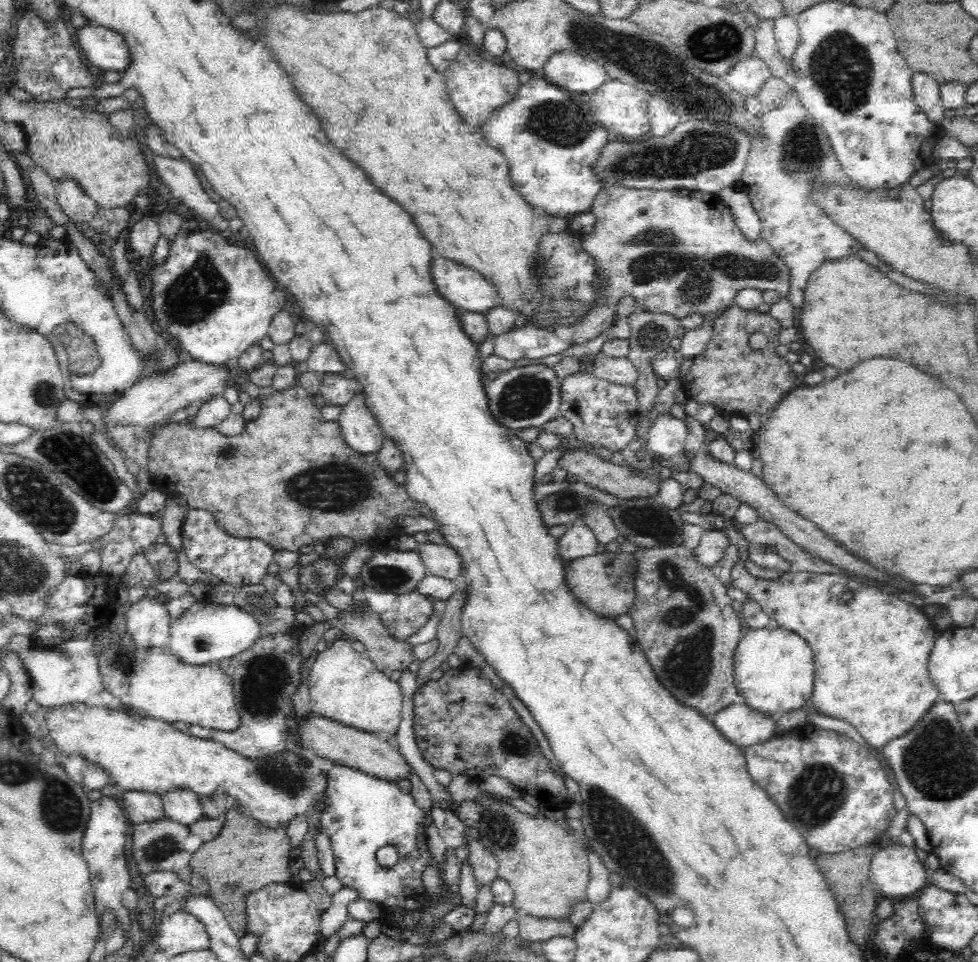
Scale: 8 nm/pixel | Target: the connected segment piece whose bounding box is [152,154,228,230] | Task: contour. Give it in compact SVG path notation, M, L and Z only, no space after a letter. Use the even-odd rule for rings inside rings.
M152 155L156 174L161 178L166 195L182 200L188 208L202 216L206 224L218 230L228 228L228 220L220 218L218 203L213 202L204 192L200 178L196 176L196 167L181 159Z

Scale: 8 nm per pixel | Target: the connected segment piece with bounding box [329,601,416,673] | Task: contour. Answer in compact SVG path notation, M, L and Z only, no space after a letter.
M364 601L362 613L359 611L359 614L356 615L356 613L343 612L342 620L329 623L330 626L336 626L341 631L341 636L345 638L349 636L350 639L358 640L364 644L367 657L376 665L379 671L389 673L394 672L394 670L408 670L416 660L414 653L412 653L413 647L406 640L392 635L382 624L380 618L370 611L370 607Z

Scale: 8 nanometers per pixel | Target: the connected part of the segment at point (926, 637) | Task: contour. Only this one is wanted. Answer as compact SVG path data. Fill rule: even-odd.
M737 562L731 568L731 586L742 590L744 594L747 594L750 599L758 602L762 607L762 610L771 618L778 622L778 626L784 627L791 631L796 631L802 638L808 641L808 644L812 646L814 654L816 654L816 674L813 684L813 691L811 694L812 704L816 708L818 713L822 715L828 715L832 718L838 718L850 722L852 726L861 734L861 736L868 742L869 746L873 748L884 748L888 742L894 740L894 738L900 738L904 736L908 730L914 728L914 724L918 720L922 720L922 716L934 706L939 696L939 690L930 682L930 676L928 676L928 670L926 670L929 662L929 656L934 646L935 640L938 637L938 632L931 623L931 619L927 617L922 608L918 606L906 604L902 602L897 595L887 593L886 591L861 583L859 580L848 578L844 575L838 574L820 574L812 573L808 571L798 571L792 573L784 573L782 576L776 579L763 579L756 576L752 576L746 566L742 566L742 562Z

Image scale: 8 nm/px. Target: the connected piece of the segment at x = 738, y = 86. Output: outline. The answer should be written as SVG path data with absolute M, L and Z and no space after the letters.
M752 54L750 58L738 62L738 65L724 76L724 79L743 97L752 98L752 96L758 97L758 92L770 77L772 77L770 67L756 54Z

